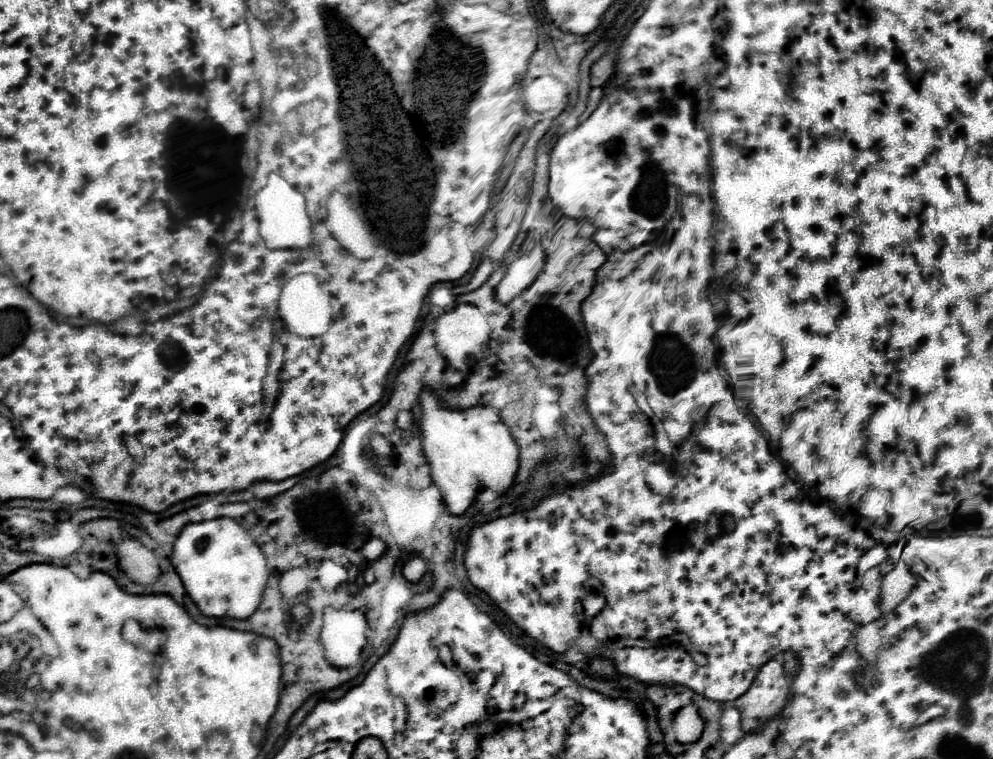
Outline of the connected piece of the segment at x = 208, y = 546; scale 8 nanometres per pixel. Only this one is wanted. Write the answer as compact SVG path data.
M233 518L187 524L177 536L171 562L197 608L215 618L249 618L257 610L269 578L263 552Z

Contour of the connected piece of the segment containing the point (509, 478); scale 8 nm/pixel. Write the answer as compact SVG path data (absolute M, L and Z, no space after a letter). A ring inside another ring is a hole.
M423 388L419 428L433 484L441 490L451 514L463 514L483 486L497 492L505 492L511 486L517 472L519 448L497 410L489 406L473 406L467 410L449 408L441 404L431 388Z

